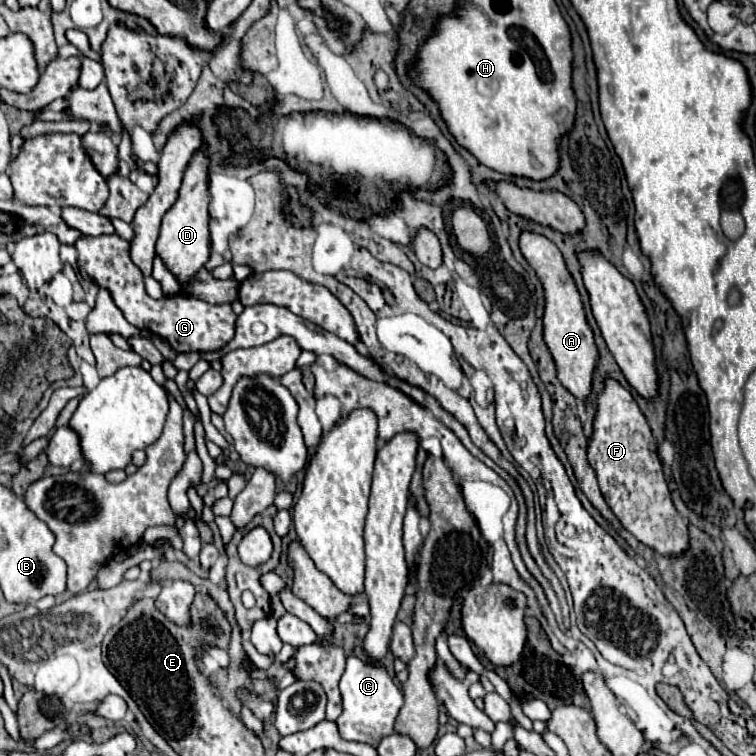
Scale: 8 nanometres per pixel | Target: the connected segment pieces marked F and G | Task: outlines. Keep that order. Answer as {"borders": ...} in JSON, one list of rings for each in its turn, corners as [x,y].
{"borders":[[[[607,381],[599,395],[595,435],[589,441],[587,457],[597,473],[605,501],[627,531],[663,555],[679,555],[687,549],[687,523],[671,501],[651,429],[631,393],[615,381]]],[[[99,235],[99,237],[85,237],[75,243],[79,251],[79,267],[103,289],[107,289],[123,311],[125,319],[139,329],[147,329],[149,333],[161,337],[175,349],[177,353],[210,352],[221,349],[221,343],[229,343],[235,335],[235,319],[237,315],[231,311],[229,303],[211,305],[203,299],[193,295],[177,293],[165,295],[161,299],[153,299],[145,293],[143,273],[131,261],[129,255],[129,241],[121,239],[119,235]]]]}

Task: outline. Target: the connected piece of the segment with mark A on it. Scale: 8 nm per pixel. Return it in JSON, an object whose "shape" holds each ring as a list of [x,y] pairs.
{"shape":[[[521,233],[519,247],[521,247],[523,257],[537,271],[537,277],[541,279],[541,283],[545,287],[547,305],[545,305],[545,315],[543,315],[543,325],[545,325],[543,335],[545,335],[545,341],[547,341],[547,347],[549,347],[553,359],[555,359],[559,381],[577,399],[585,401],[591,395],[593,373],[599,363],[599,349],[595,345],[593,331],[587,323],[583,299],[577,291],[577,285],[575,285],[571,273],[567,271],[561,251],[547,237],[535,235],[535,233]]]}

